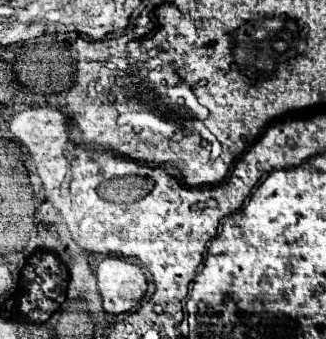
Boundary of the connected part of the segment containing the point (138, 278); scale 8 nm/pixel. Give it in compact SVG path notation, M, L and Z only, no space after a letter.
M107 257L97 267L97 289L105 313L127 313L145 297L147 281L143 271L119 257Z

